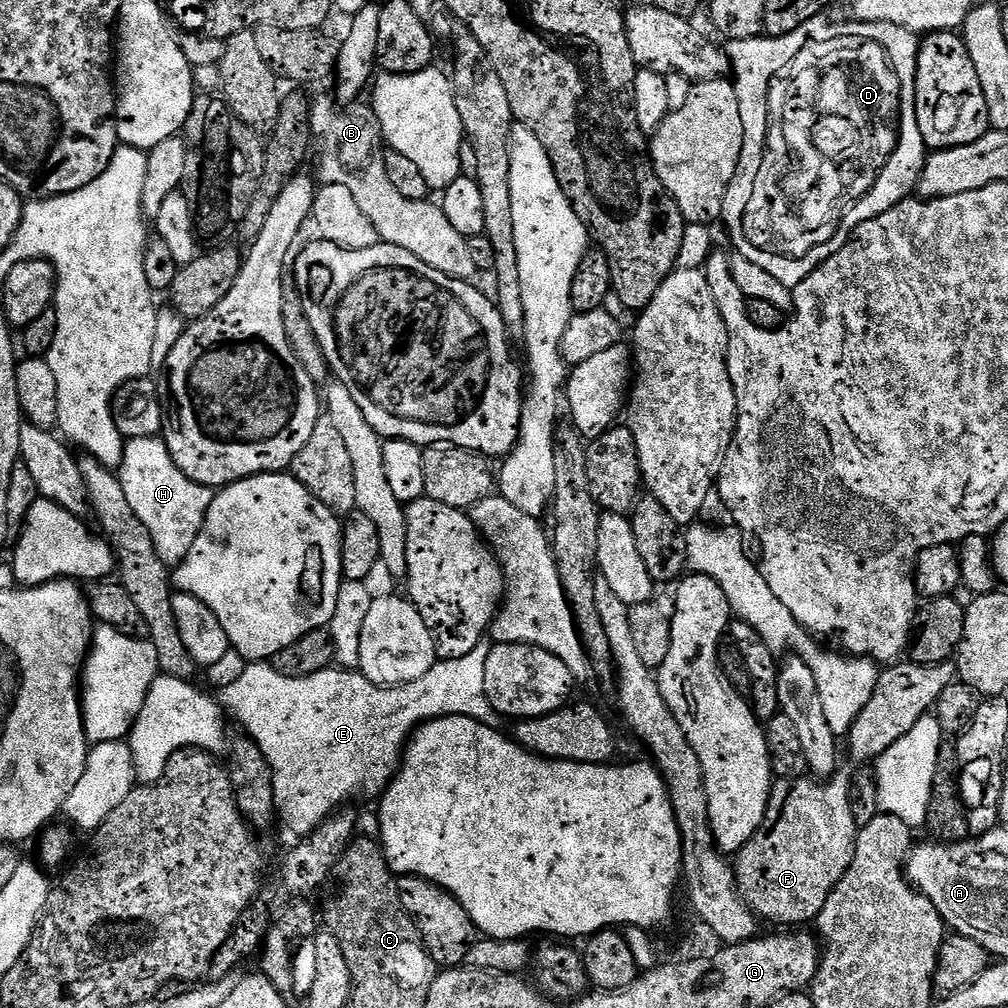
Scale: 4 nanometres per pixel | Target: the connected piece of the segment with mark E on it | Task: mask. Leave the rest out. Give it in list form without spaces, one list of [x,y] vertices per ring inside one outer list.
[[[381,560],[378,566],[370,569],[370,574],[366,574],[363,581],[360,580],[344,580],[340,583],[338,590],[337,605],[334,608],[334,614],[331,616],[331,622],[328,631],[332,636],[335,646],[335,663],[333,666],[322,670],[318,674],[310,674],[306,678],[286,678],[282,674],[278,674],[276,669],[268,662],[252,662],[247,665],[245,673],[238,682],[234,682],[229,688],[223,689],[224,704],[228,707],[228,712],[241,724],[243,731],[252,737],[252,741],[260,747],[262,754],[266,758],[266,762],[270,762],[272,767],[272,777],[274,778],[274,786],[276,787],[276,807],[278,809],[279,819],[288,823],[288,828],[292,832],[297,832],[297,837],[303,838],[312,833],[327,816],[331,816],[333,812],[343,809],[347,800],[352,800],[355,796],[372,796],[379,798],[384,795],[384,789],[392,782],[392,777],[396,775],[404,754],[405,747],[412,735],[421,724],[427,724],[429,720],[437,720],[440,716],[465,716],[466,718],[474,718],[481,720],[484,724],[488,724],[491,728],[500,728],[502,717],[494,710],[494,706],[490,706],[490,698],[486,698],[486,658],[490,658],[490,650],[493,643],[491,639],[486,638],[482,642],[478,642],[478,646],[474,646],[474,650],[470,650],[470,654],[465,654],[462,658],[454,658],[453,660],[440,660],[429,672],[422,674],[422,678],[414,678],[414,682],[406,682],[405,684],[393,684],[385,686],[383,684],[375,684],[370,682],[364,676],[363,672],[356,670],[360,667],[361,656],[361,634],[363,623],[366,622],[367,611],[373,605],[374,600],[378,598],[386,598],[393,595],[397,591],[398,581],[392,577],[390,570],[386,567],[386,562]]]

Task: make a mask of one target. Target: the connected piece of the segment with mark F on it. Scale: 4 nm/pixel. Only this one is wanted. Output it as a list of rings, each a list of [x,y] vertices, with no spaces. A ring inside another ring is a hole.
[[[844,770],[827,777],[826,782],[780,778],[773,783],[762,826],[734,856],[740,897],[761,921],[808,926],[826,906],[826,898],[856,853],[858,825],[852,813],[851,791],[852,781]]]

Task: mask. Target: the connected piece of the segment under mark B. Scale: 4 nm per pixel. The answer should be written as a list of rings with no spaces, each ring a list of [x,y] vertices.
[[[320,96],[310,104],[314,152],[315,155],[316,152],[320,155],[316,160],[317,173],[315,172],[319,183],[346,186],[346,190],[354,194],[362,214],[366,214],[366,218],[374,222],[374,230],[378,230],[383,243],[410,250],[414,258],[426,262],[426,266],[450,278],[471,281],[477,271],[470,258],[468,238],[458,234],[450,226],[441,205],[436,202],[430,204],[427,199],[411,201],[394,190],[386,172],[384,135],[376,111],[367,103],[360,104],[361,102],[336,108],[337,101],[333,100],[328,96]]]

